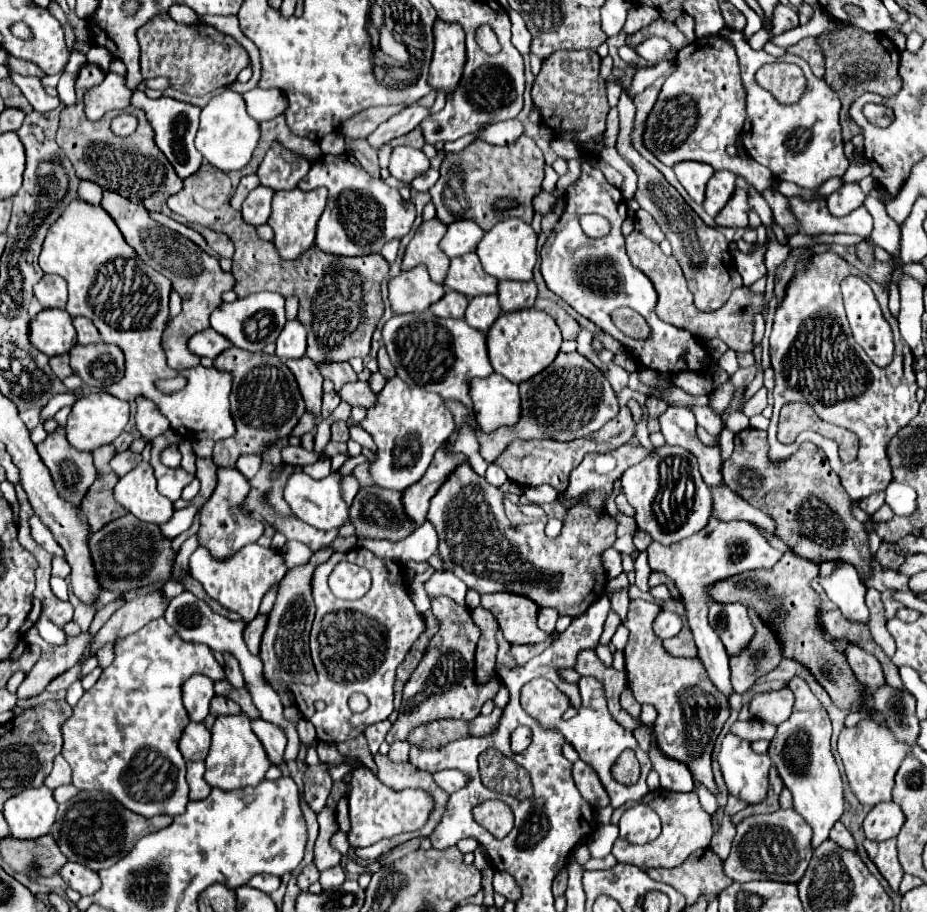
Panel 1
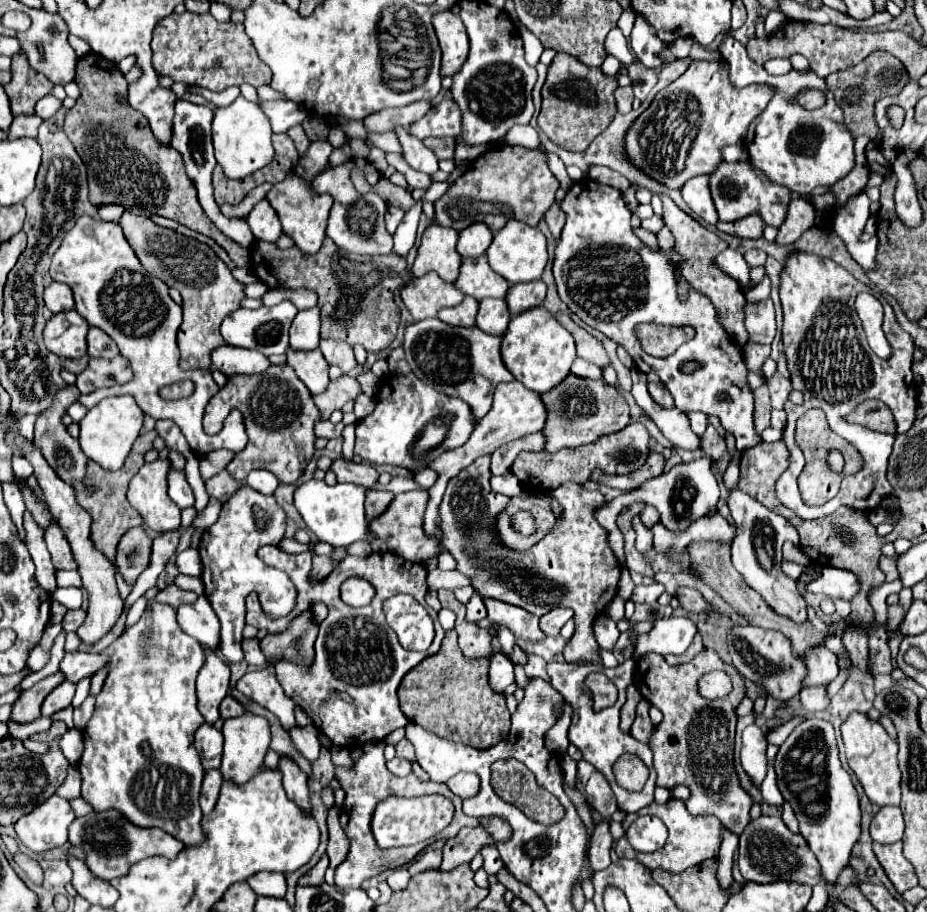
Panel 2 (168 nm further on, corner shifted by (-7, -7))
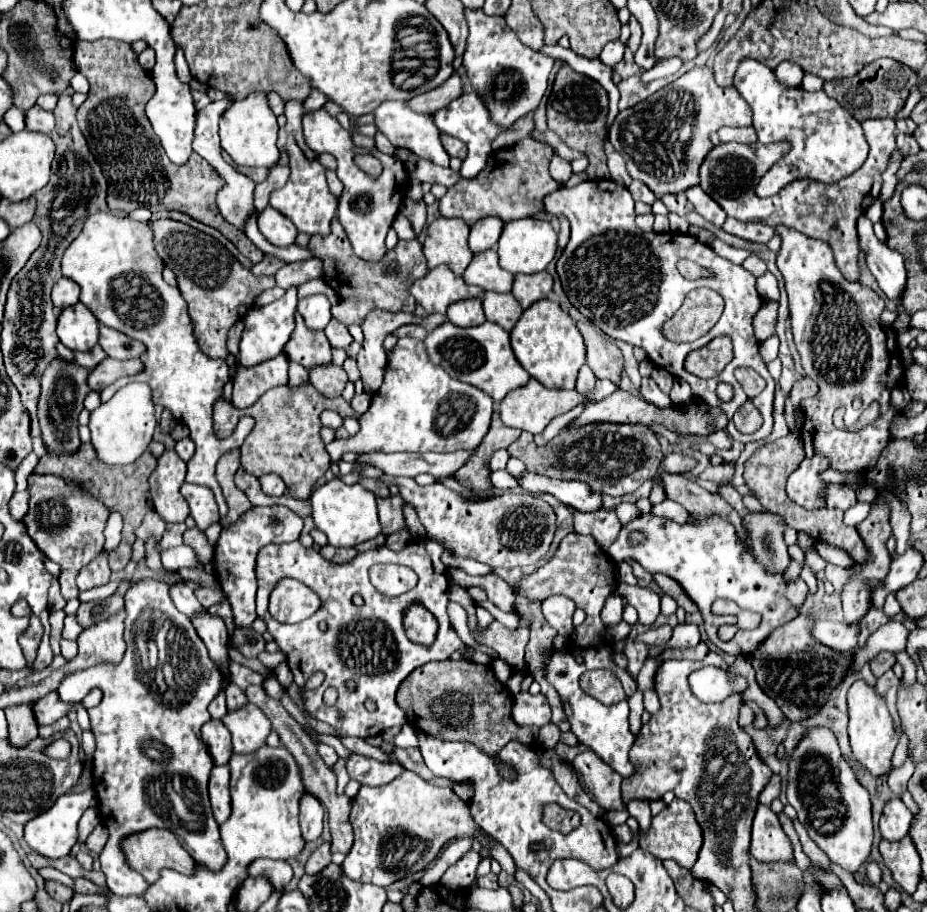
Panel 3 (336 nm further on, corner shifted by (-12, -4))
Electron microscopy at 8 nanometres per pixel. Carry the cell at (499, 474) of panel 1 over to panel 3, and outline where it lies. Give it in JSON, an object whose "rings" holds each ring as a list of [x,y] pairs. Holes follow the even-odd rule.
{"rings":[[[494,471],[494,473],[490,473],[490,483],[492,483],[492,487],[504,489],[504,491],[518,487],[516,479],[508,471]]]}

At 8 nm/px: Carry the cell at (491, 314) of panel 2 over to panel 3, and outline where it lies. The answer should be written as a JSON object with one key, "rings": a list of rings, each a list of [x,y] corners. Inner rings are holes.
{"rings":[[[486,293],[482,297],[482,309],[488,321],[510,331],[522,315],[522,307],[512,293]]]}

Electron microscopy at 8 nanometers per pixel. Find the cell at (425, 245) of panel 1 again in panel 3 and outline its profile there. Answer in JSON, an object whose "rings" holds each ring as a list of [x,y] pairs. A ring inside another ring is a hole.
{"rings":[[[440,217],[432,221],[426,229],[428,235],[424,241],[428,267],[448,265],[456,275],[462,275],[474,257],[468,247],[468,229],[470,227],[466,227],[466,221],[460,217]]]}

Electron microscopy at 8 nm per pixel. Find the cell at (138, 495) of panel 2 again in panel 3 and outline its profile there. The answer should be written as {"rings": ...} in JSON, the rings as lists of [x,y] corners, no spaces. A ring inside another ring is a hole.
{"rings":[[[174,449],[164,451],[154,475],[150,475],[150,495],[154,499],[154,511],[166,523],[180,523],[190,515],[188,503],[180,493],[184,477],[186,463]]]}

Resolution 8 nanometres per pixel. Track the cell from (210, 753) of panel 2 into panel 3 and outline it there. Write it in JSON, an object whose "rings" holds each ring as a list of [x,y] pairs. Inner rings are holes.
{"rings":[[[210,719],[202,727],[202,741],[206,743],[214,765],[226,765],[232,757],[232,741],[230,741],[230,731],[222,721]]]}

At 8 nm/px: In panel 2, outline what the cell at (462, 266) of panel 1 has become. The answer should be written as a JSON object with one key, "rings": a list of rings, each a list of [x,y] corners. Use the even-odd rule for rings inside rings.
{"rings":[[[481,256],[463,260],[459,278],[455,280],[455,288],[479,302],[483,298],[503,298],[503,296],[483,296],[483,294],[507,294],[509,282],[505,282],[505,278],[501,278],[491,270],[491,266],[487,264],[487,256]]]}

